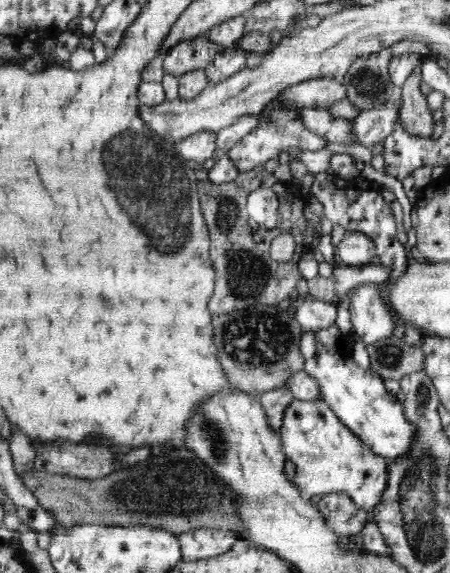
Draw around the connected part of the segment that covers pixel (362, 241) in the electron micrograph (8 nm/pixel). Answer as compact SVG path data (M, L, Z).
M347 232L335 247L339 264L344 267L362 267L376 262L374 242L365 233Z

